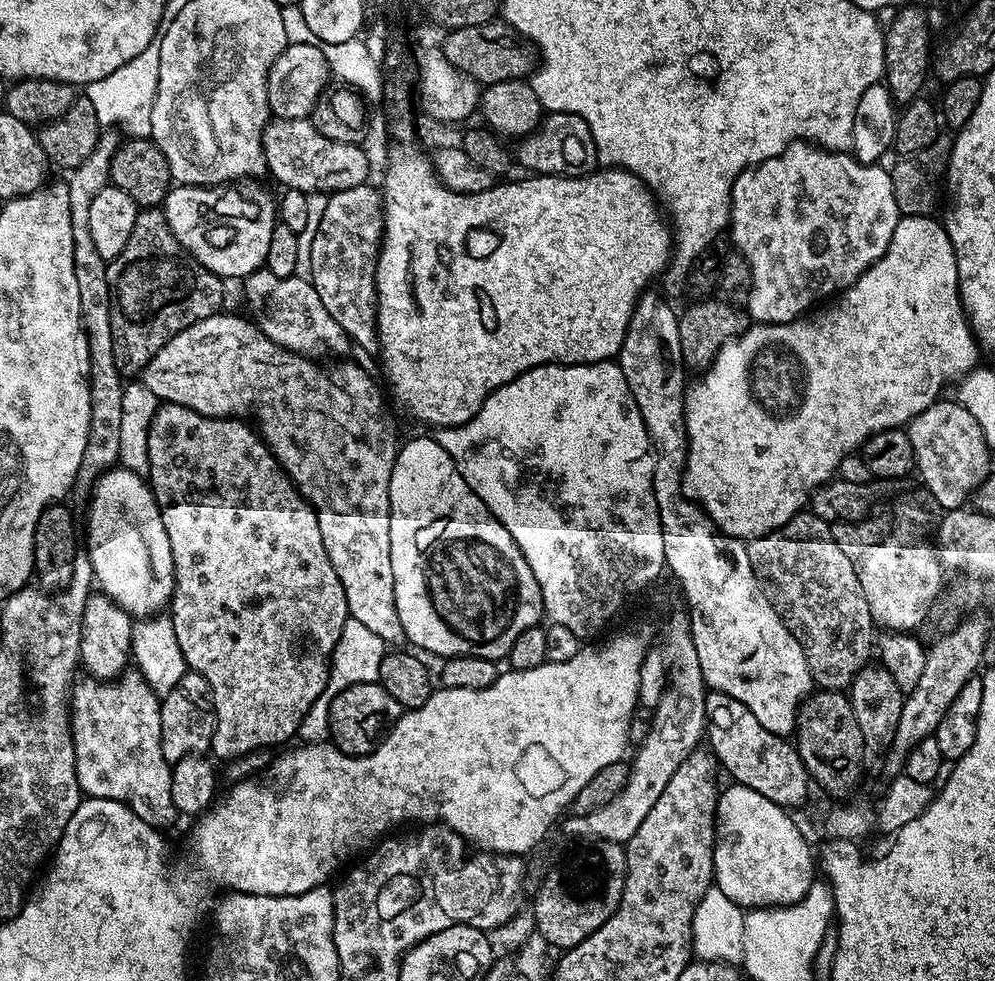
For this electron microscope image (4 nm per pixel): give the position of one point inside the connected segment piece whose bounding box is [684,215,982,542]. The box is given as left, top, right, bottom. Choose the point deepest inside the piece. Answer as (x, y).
(780, 405)

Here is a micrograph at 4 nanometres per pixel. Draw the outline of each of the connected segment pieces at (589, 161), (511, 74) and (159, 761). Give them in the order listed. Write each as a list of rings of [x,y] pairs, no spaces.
[[[548,112],[540,125],[529,136],[523,137],[516,150],[517,165],[529,168],[527,171],[542,176],[587,176],[597,171],[596,143],[590,126],[578,114],[569,112]]]
[[[493,18],[487,24],[478,26],[453,28],[445,36],[448,37],[442,41],[444,57],[458,70],[472,76],[481,86],[503,80],[518,80],[533,71],[533,49],[499,19]]]
[[[136,670],[125,671],[115,680],[87,683],[77,683],[70,692],[70,735],[81,793],[88,798],[117,800],[121,806],[134,810],[138,818],[153,826],[170,823],[174,817],[170,798],[172,770],[169,760],[162,754],[160,700],[157,694]]]

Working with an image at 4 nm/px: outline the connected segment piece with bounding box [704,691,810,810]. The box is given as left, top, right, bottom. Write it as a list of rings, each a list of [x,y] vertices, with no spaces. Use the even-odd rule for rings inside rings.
[[[709,691],[704,698],[704,718],[706,721],[706,744],[719,767],[732,775],[737,784],[750,786],[758,790],[762,798],[779,804],[785,810],[792,810],[808,796],[810,777],[795,747],[785,737],[776,736],[742,702],[730,698],[721,692]]]

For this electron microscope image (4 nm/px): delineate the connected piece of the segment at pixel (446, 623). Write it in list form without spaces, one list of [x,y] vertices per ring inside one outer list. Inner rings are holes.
[[[431,435],[416,436],[413,440],[406,441],[405,444],[403,441],[396,454],[396,461],[390,474],[390,566],[394,570],[394,602],[398,610],[398,622],[402,622],[404,640],[412,643],[413,649],[421,648],[421,650],[416,649],[421,653],[433,652],[434,655],[440,656],[439,658],[477,656],[500,662],[507,657],[510,646],[514,646],[514,638],[518,638],[518,634],[522,634],[522,630],[537,627],[541,623],[540,619],[543,621],[546,616],[542,602],[542,590],[538,586],[538,580],[534,578],[534,570],[530,570],[530,562],[526,562],[518,542],[514,542],[514,538],[510,538],[510,530],[506,530],[506,526],[502,526],[502,522],[498,522],[498,518],[494,518],[494,514],[484,505],[482,498],[478,498],[478,494],[474,494],[474,490],[470,490],[466,478],[462,478],[458,466],[450,458],[450,454],[446,454],[446,450],[442,450],[442,446]]]

